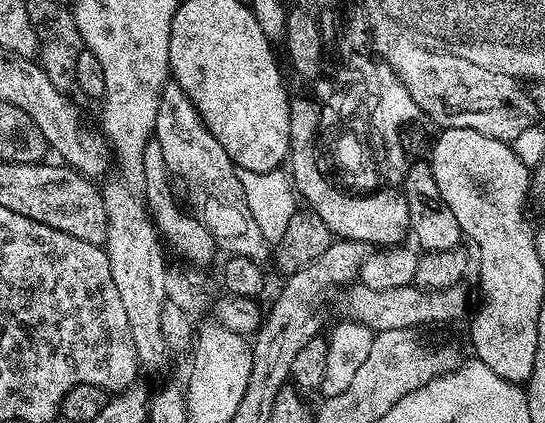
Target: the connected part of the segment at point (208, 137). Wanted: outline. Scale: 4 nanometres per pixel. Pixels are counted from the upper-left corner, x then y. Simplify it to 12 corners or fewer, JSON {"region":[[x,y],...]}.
{"region":[[177,82],[153,141],[219,251],[271,257],[238,167]]}

